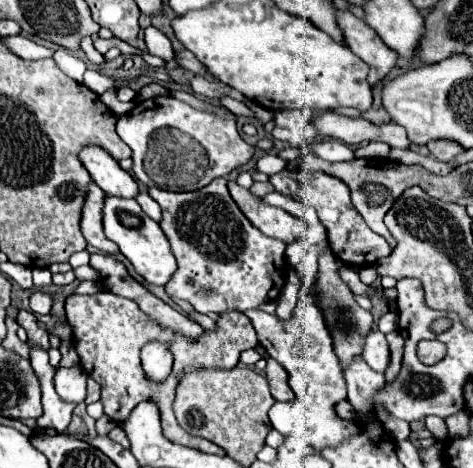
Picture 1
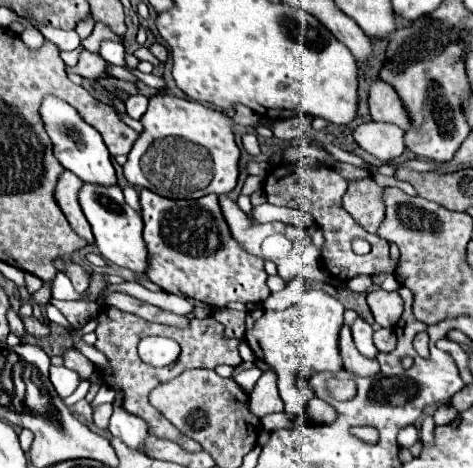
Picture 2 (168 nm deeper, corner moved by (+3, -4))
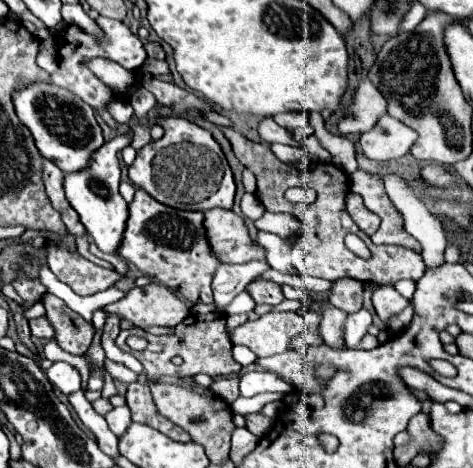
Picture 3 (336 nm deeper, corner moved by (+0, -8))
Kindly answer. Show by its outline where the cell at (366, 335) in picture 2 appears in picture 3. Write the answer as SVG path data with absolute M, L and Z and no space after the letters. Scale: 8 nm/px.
M365 308L349 314L347 324L345 324L345 344L347 344L347 348L357 348L359 342L363 340L363 336L367 334L369 326L371 326L371 314Z

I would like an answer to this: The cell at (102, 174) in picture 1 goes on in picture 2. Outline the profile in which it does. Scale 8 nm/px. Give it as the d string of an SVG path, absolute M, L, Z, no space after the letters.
M46 96L40 106L40 116L44 120L44 128L52 140L52 150L56 160L70 172L74 172L80 180L92 182L92 184L116 184L116 172L110 162L110 152L96 128L92 128L68 102Z

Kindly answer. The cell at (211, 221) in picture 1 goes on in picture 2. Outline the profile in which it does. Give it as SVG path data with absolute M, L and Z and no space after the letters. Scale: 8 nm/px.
M140 190L140 206L140 216L144 220L144 242L148 244L146 276L164 292L182 296L194 306L208 306L210 310L224 308L228 302L264 302L270 296L270 288L266 286L268 274L264 270L264 260L248 254L240 248L240 244L236 244L236 240L232 240L214 194L208 194L200 200L170 200L150 190Z

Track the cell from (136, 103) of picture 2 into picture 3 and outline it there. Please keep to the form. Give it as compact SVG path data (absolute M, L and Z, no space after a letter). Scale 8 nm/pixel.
M131 130L123 136L115 136L111 142L103 144L99 148L99 152L95 152L95 156L91 160L91 168L87 168L85 172L65 174L65 182L63 182L69 204L77 210L83 226L87 228L89 236L95 240L99 250L103 250L107 254L117 254L117 250L121 248L121 242L123 242L125 228L127 228L129 204L119 194L119 174L121 174L121 170L119 170L117 152L123 150L125 146L129 146L131 140L133 140Z

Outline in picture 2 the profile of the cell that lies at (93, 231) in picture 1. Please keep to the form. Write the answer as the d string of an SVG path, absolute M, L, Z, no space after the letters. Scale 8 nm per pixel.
M64 170L60 174L58 184L56 184L54 196L56 196L56 202L60 204L60 210L64 210L64 216L70 222L72 230L78 232L82 238L86 238L90 244L94 244L94 236L92 236L92 230L90 230L90 224L84 218L82 208L78 204L78 190L80 190L80 186L82 186L82 180L76 178L72 172Z

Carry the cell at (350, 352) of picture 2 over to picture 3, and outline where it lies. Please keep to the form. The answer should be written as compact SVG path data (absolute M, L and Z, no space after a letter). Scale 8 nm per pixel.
M323 302L323 320L321 320L321 338L329 348L343 350L345 348L345 338L343 338L343 328L345 328L345 318L347 314L329 302Z

